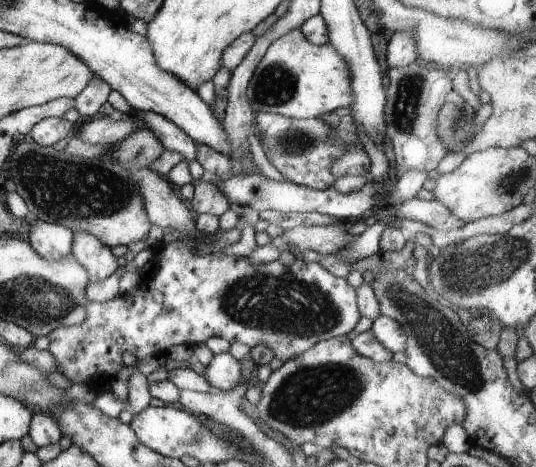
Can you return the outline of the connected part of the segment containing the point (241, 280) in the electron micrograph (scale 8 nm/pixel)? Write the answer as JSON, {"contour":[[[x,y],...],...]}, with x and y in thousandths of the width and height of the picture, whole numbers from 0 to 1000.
{"contour":[[[325,516],[304,518],[287,540],[289,561],[285,570],[267,585],[265,602],[269,623],[259,634],[216,634],[209,645],[200,649],[164,647],[159,655],[162,677],[142,698],[114,698],[103,709],[97,709],[88,722],[93,728],[90,752],[104,771],[104,792],[119,801],[134,822],[160,822],[170,831],[183,831],[190,820],[203,820],[209,807],[226,794],[233,782],[228,773],[231,756],[259,760],[261,769],[284,769],[299,762],[310,762],[317,743],[334,737],[349,737],[358,741],[379,734],[397,719],[418,726],[429,737],[438,732],[461,739],[465,745],[479,743],[481,739],[496,739],[517,769],[534,775],[535,771],[560,762],[563,754],[590,741],[590,734],[612,728],[618,724],[634,724],[647,719],[674,685],[674,677],[666,657],[666,623],[647,606],[646,595],[623,593],[595,563],[569,563],[563,550],[556,548],[550,563],[541,570],[530,570],[522,555],[507,559],[500,565],[470,565],[461,552],[444,552],[438,548],[418,548],[409,544],[369,546],[366,531],[353,516]]]}

